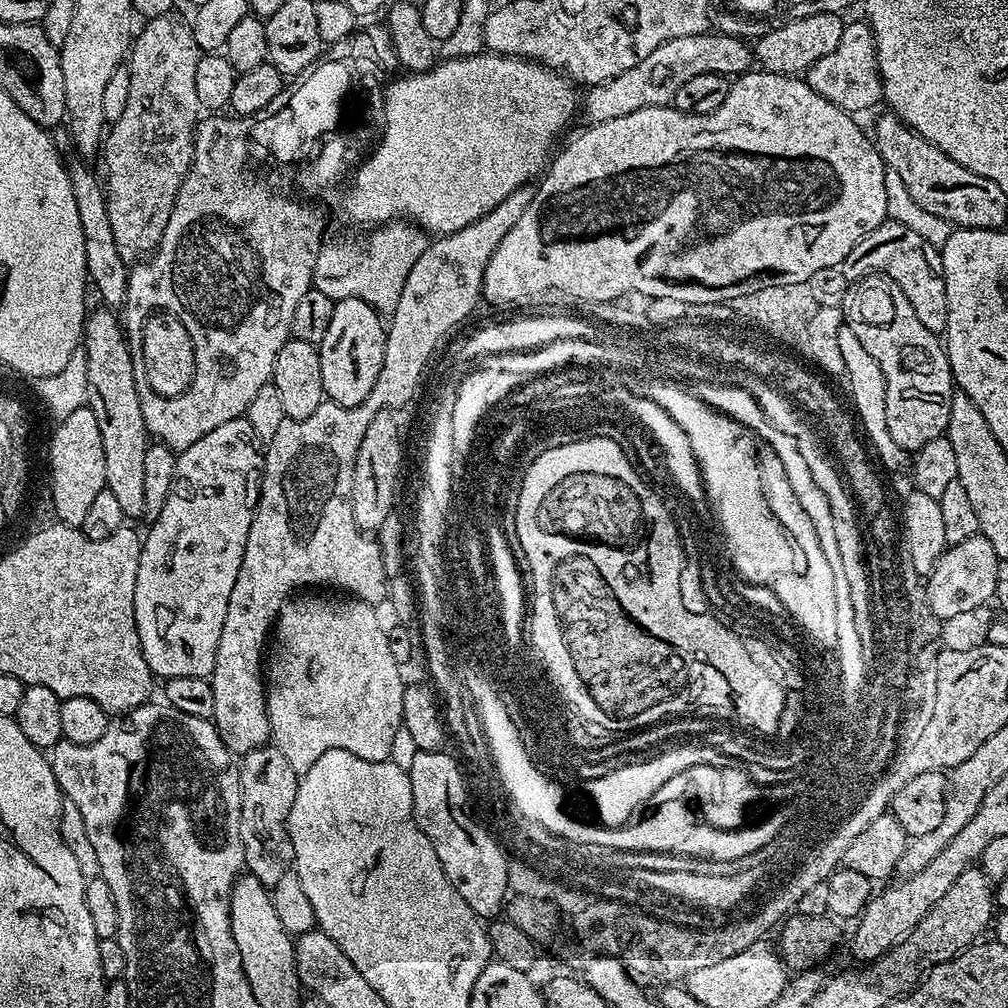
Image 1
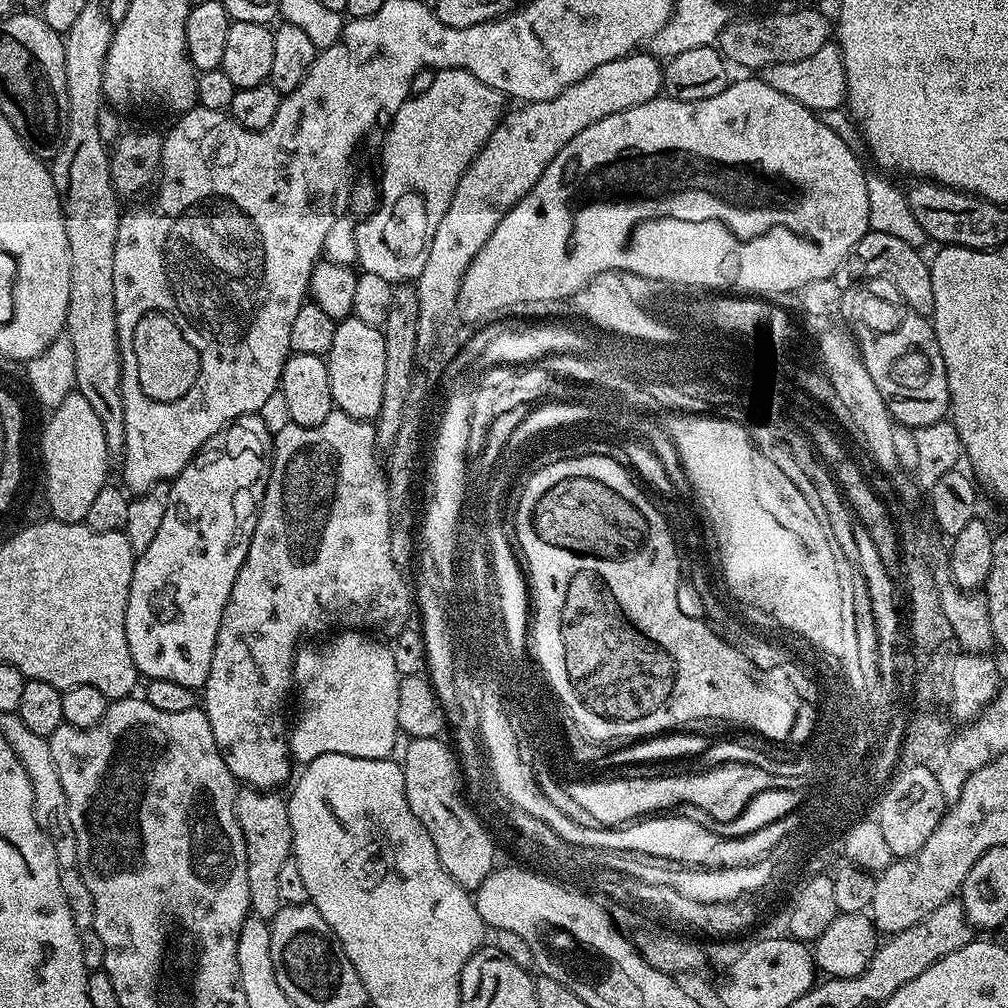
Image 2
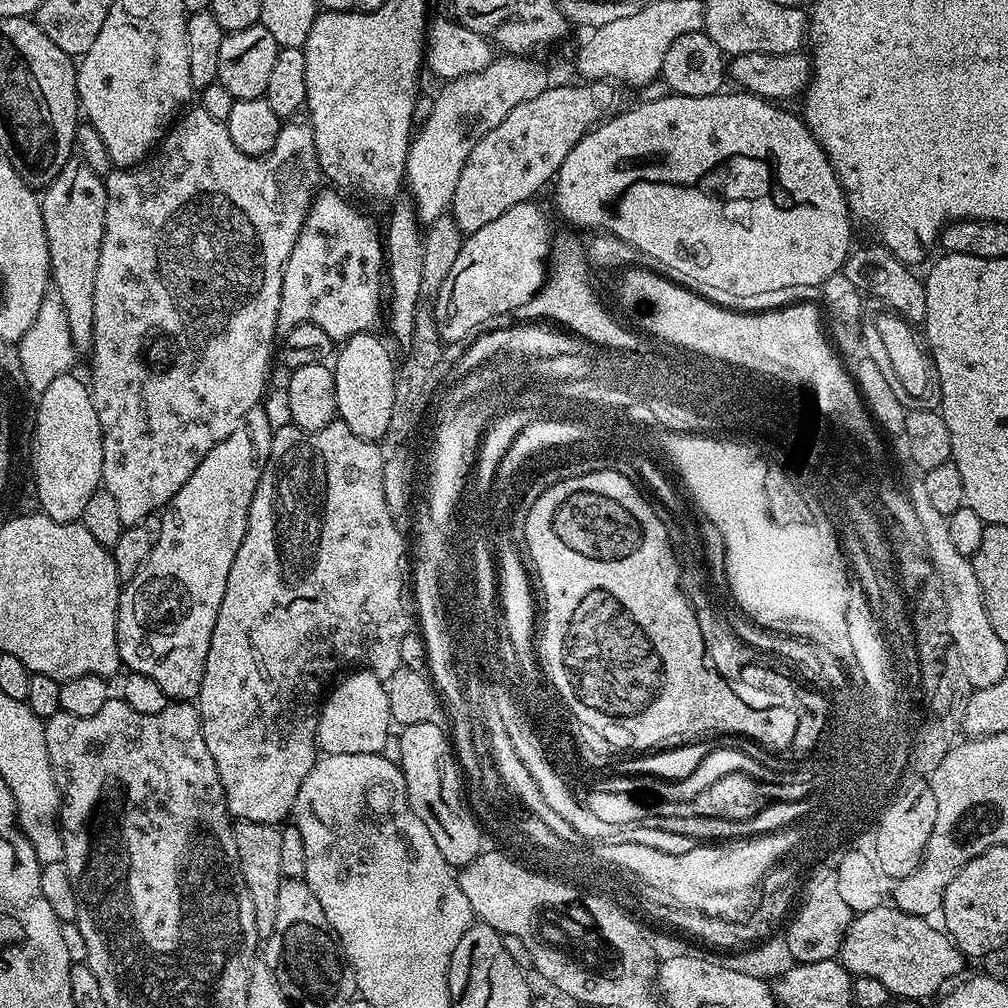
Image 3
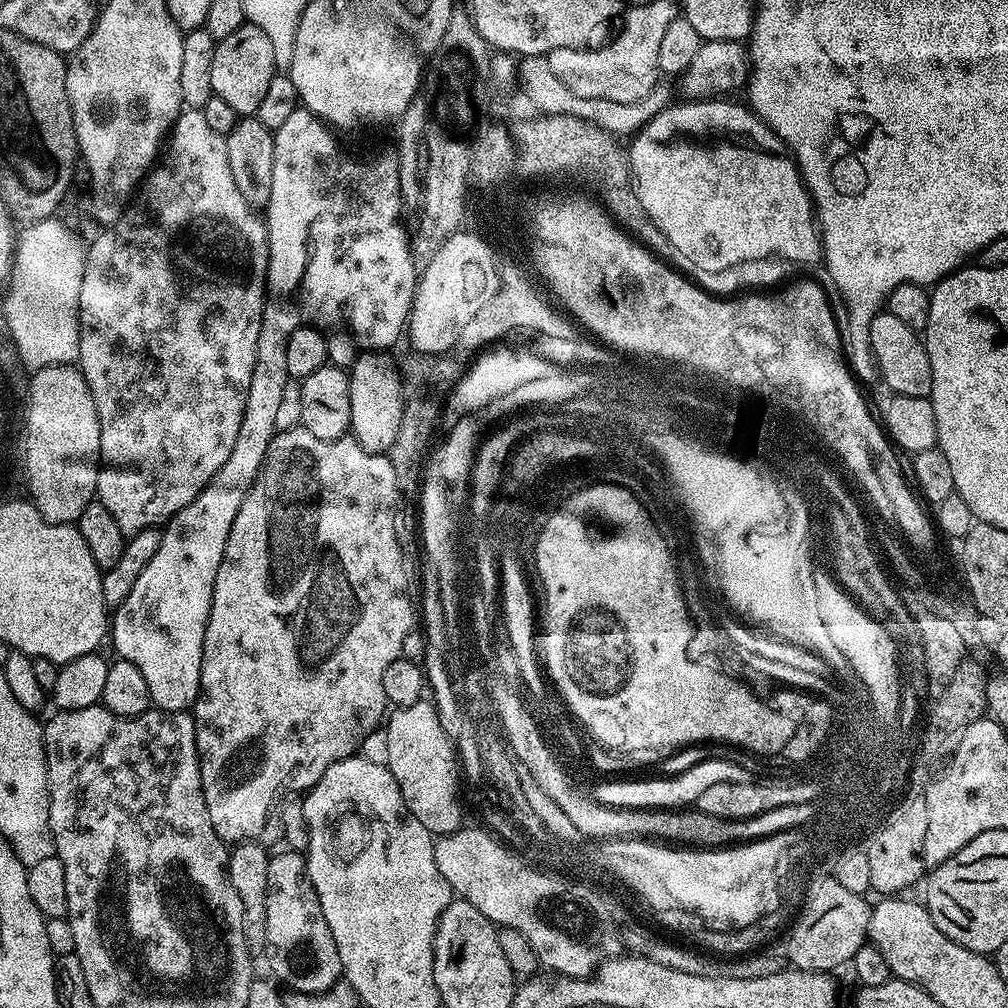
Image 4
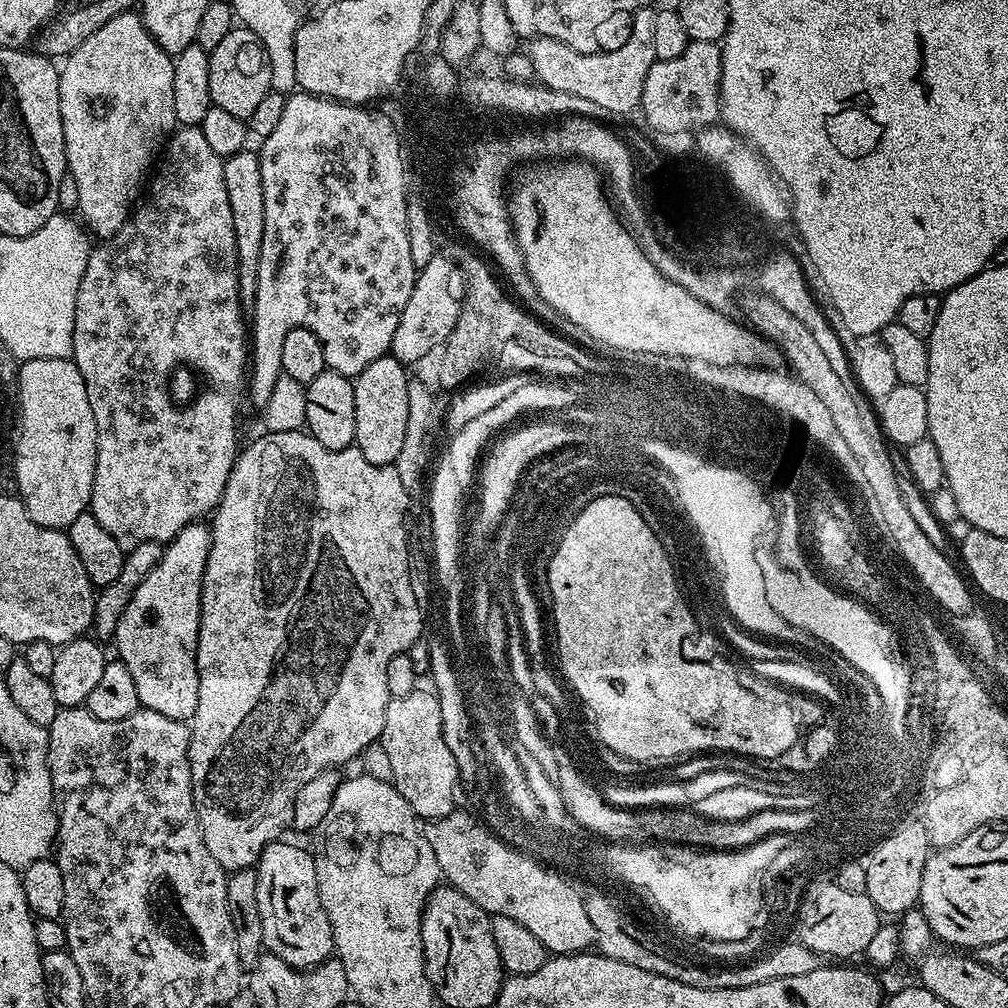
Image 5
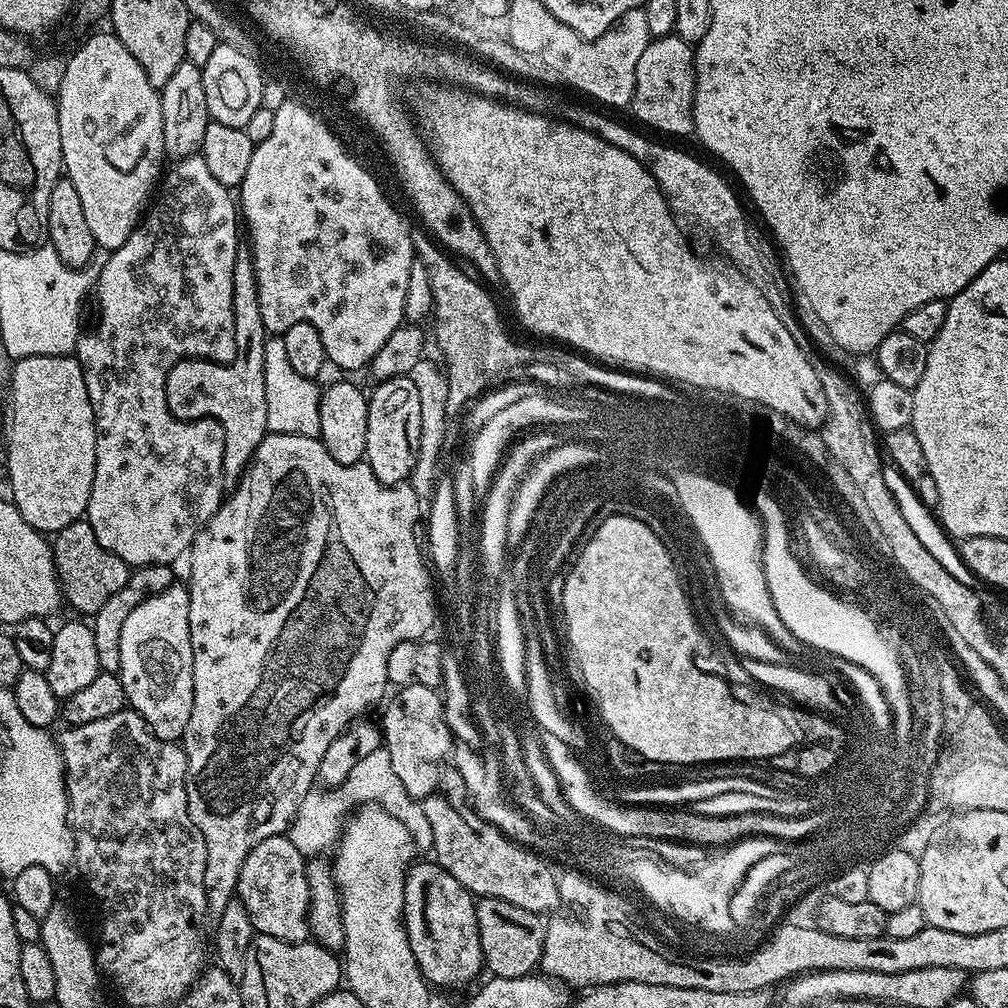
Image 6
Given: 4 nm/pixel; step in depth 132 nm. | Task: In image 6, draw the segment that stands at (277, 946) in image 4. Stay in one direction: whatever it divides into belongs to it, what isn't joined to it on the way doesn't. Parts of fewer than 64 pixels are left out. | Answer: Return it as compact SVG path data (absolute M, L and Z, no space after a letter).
M287 835L271 836L266 842L258 842L250 854L246 854L246 862L242 862L242 874L238 874L236 896L246 906L246 914L250 914L253 929L259 934L270 934L270 938L282 938L282 942L305 943L309 939L308 931L308 865L305 856L290 842Z

